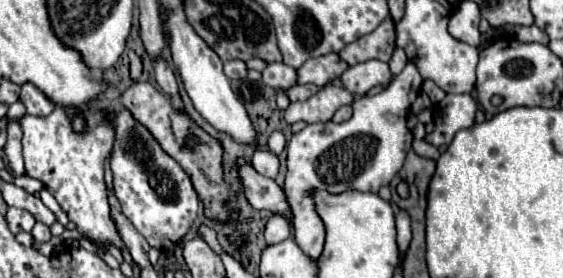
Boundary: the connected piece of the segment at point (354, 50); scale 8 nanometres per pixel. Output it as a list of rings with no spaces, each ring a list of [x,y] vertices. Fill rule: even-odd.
[[[387,17],[373,33],[363,35],[355,43],[349,43],[345,49],[341,49],[349,51],[349,55],[341,55],[341,59],[347,61],[349,65],[369,59],[389,61],[393,49],[395,49],[395,23]]]

